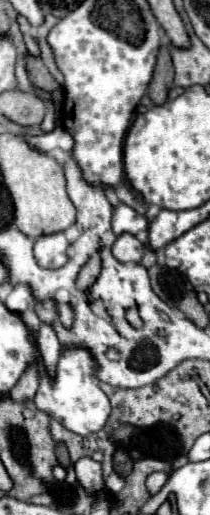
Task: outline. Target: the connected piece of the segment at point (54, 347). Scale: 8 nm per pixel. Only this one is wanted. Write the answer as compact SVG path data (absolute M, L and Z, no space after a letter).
M45 322L41 324L37 344L41 348L41 356L43 356L45 366L53 372L55 370L55 364L57 364L57 358L59 358L59 352L61 352L61 344L59 344L57 332L53 330L51 324L45 324Z

